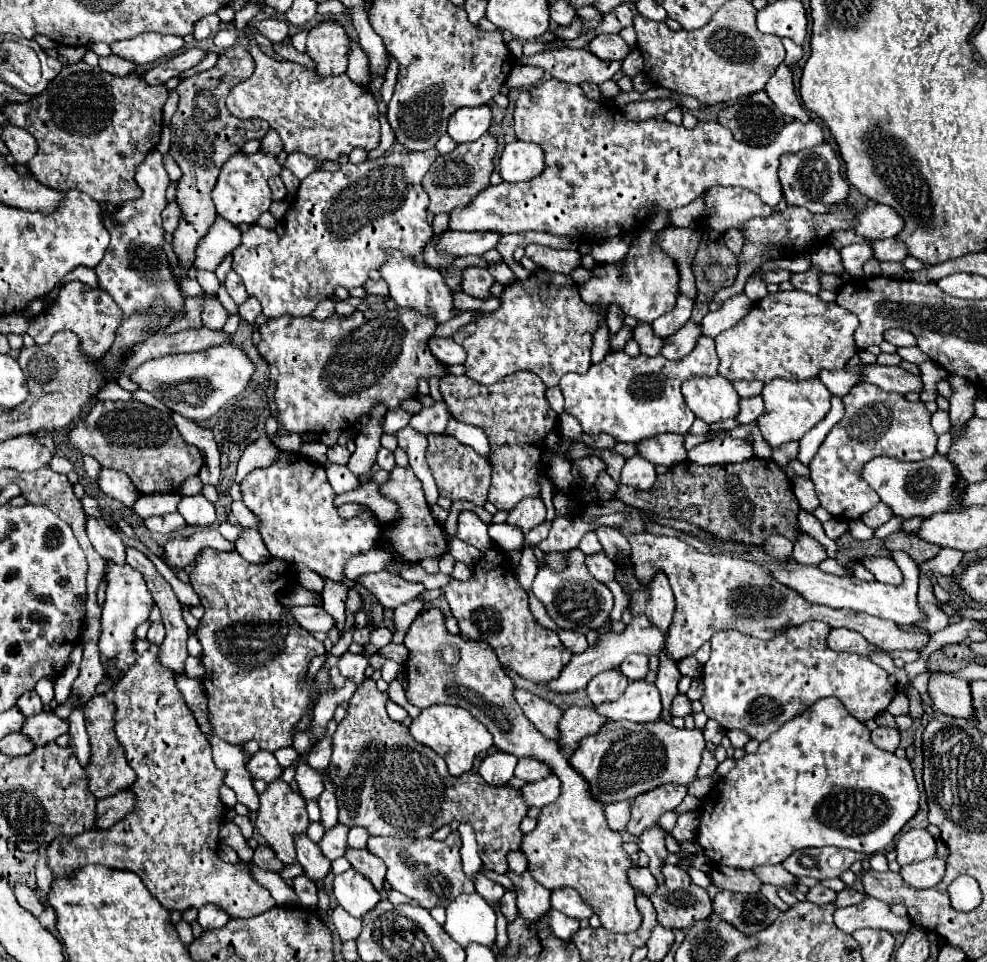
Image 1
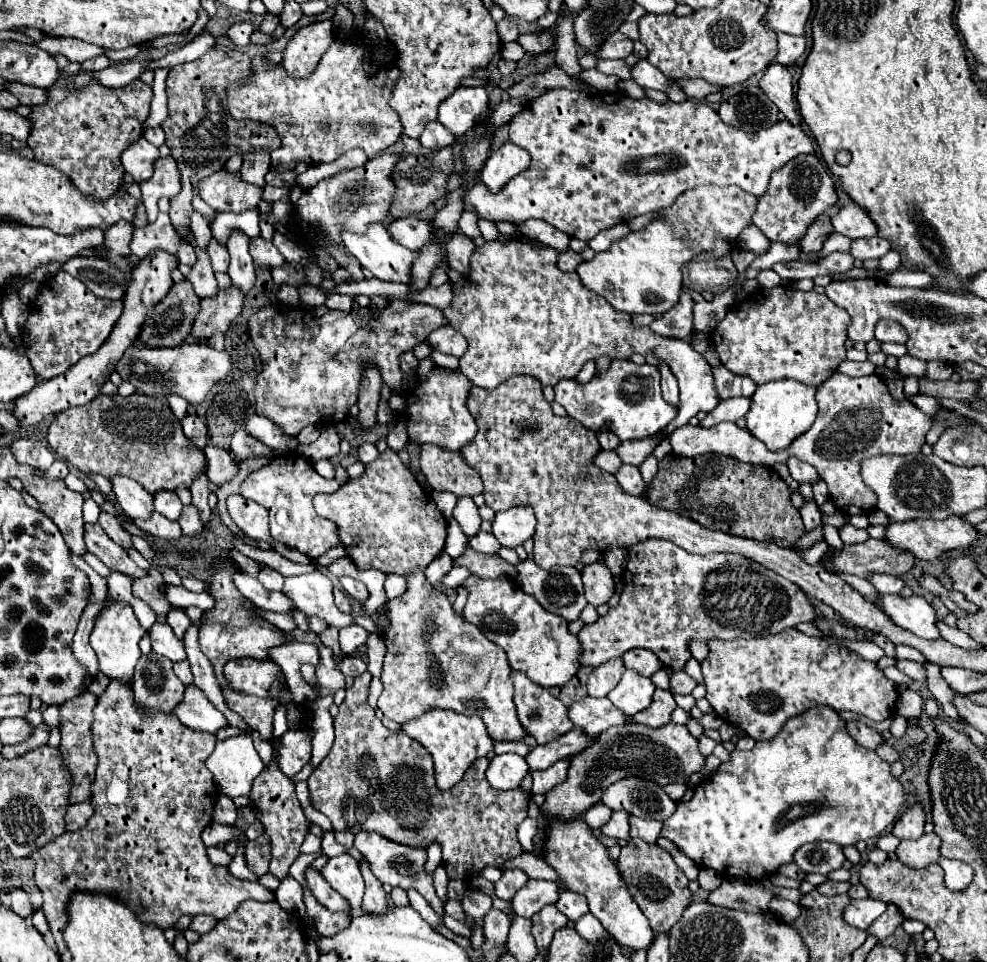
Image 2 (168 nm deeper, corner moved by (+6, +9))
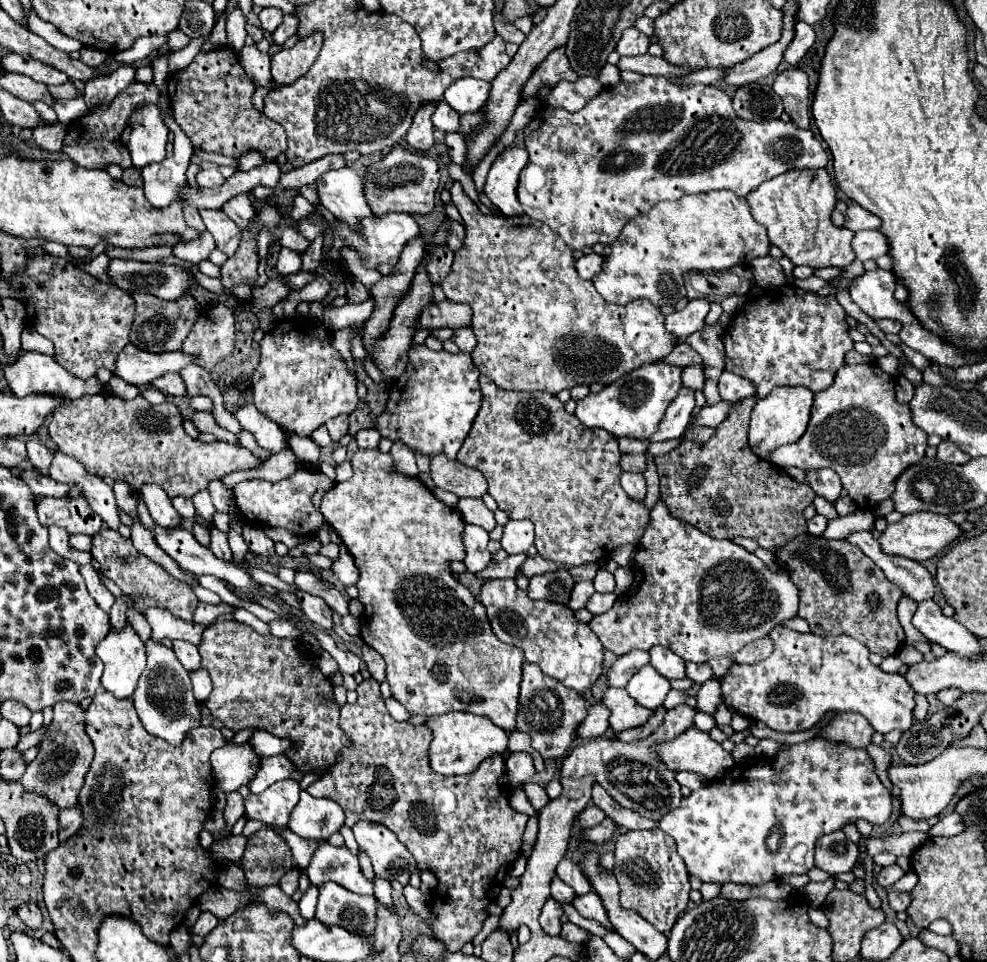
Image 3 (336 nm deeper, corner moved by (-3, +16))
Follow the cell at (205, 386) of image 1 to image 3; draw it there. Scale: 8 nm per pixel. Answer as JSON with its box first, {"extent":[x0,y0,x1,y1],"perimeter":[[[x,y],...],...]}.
{"extent":[115,344,197,386],"perimeter":[[[127,344],[117,356],[117,370],[115,374],[135,386],[149,386],[151,380],[167,374],[167,372],[181,372],[189,364],[195,364],[197,356],[177,352],[147,352],[133,344]]]}

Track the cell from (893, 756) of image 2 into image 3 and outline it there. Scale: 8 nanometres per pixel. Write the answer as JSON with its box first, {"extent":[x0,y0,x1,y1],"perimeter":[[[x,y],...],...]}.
{"extent":[867,743,892,790],"perimeter":[[[871,743],[867,747],[867,753],[871,756],[875,764],[875,772],[879,779],[889,790],[892,790],[892,784],[888,778],[887,770],[892,766],[890,754],[882,747]]]}

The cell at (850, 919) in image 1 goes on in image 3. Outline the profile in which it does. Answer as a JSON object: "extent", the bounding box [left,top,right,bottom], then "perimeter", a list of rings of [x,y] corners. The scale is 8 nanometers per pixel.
{"extent":[885,872,917,894],"perimeter":[[[905,872],[905,876],[901,880],[897,880],[891,888],[885,888],[887,894],[891,892],[911,892],[911,888],[917,884],[917,874],[915,872]]]}

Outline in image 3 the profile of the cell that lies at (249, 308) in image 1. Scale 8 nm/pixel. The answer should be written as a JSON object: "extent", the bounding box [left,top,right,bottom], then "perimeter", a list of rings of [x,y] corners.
{"extent":[221,194,255,232],"perimeter":[[[239,194],[231,198],[221,210],[241,228],[241,232],[245,232],[251,226],[251,220],[255,220],[255,208],[251,206],[247,194]]]}

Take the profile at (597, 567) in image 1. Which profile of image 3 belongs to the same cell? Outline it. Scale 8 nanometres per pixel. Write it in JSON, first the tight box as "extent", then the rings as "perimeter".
{"extent":[593,568,615,592],"perimeter":[[[599,568],[597,570],[597,576],[593,578],[593,584],[595,584],[595,590],[597,592],[613,592],[615,590],[615,578],[611,572],[607,572],[605,568]]]}

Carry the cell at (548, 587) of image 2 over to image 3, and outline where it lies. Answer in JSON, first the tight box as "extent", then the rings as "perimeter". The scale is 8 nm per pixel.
{"extent":[529,570,575,604],"perimeter":[[[555,570],[555,572],[545,572],[539,576],[531,578],[529,584],[529,596],[533,600],[551,600],[559,604],[567,604],[573,592],[575,580],[567,570]]]}

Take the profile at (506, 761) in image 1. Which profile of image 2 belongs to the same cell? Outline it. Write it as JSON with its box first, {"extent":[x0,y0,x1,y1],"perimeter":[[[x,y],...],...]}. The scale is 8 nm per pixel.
{"extent":[486,753,530,791],"perimeter":[[[504,753],[504,755],[492,757],[486,777],[494,789],[508,791],[508,789],[518,787],[528,771],[530,771],[530,767],[524,757],[520,757],[516,753]]]}

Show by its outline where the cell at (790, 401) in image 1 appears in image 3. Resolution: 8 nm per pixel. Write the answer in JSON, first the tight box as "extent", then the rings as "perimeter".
{"extent":[749,386,813,458],"perimeter":[[[797,386],[797,388],[773,388],[767,398],[757,398],[755,408],[751,412],[751,424],[749,424],[749,446],[751,450],[767,458],[769,452],[783,444],[797,442],[803,432],[807,430],[807,424],[811,420],[811,408],[813,408],[813,392],[809,388]]]}

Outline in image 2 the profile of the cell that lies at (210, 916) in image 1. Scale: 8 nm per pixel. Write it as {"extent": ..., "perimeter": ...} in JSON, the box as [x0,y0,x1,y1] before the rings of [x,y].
{"extent":[190,915,216,935],"perimeter":[[[196,915],[192,919],[192,923],[190,923],[190,929],[202,935],[202,933],[208,933],[214,925],[216,925],[216,919],[214,917],[210,917],[210,915]]]}

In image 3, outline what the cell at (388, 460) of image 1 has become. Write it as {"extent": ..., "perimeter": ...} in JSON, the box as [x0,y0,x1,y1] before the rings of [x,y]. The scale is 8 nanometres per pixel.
{"extent":[355,428,381,450],"perimeter":[[[369,428],[369,430],[359,430],[355,440],[357,440],[359,448],[365,450],[365,448],[377,448],[381,436],[379,436],[379,432],[375,432],[375,428]]]}

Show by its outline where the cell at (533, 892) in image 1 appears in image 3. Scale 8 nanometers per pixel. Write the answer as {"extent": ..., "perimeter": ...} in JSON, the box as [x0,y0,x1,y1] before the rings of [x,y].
{"extent":[551,878,575,902],"perimeter":[[[553,878],[553,882],[551,882],[551,898],[555,898],[557,902],[571,902],[573,900],[573,896],[575,896],[575,890],[571,888],[571,886],[567,886],[561,878]]]}

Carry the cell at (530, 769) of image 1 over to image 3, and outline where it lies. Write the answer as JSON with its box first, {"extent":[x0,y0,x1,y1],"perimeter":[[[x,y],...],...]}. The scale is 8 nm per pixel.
{"extent":[577,702,609,740],"perimeter":[[[595,702],[591,708],[589,708],[589,714],[587,718],[579,724],[577,728],[577,740],[593,740],[593,738],[601,738],[607,728],[609,728],[609,710],[601,704],[601,702]]]}

